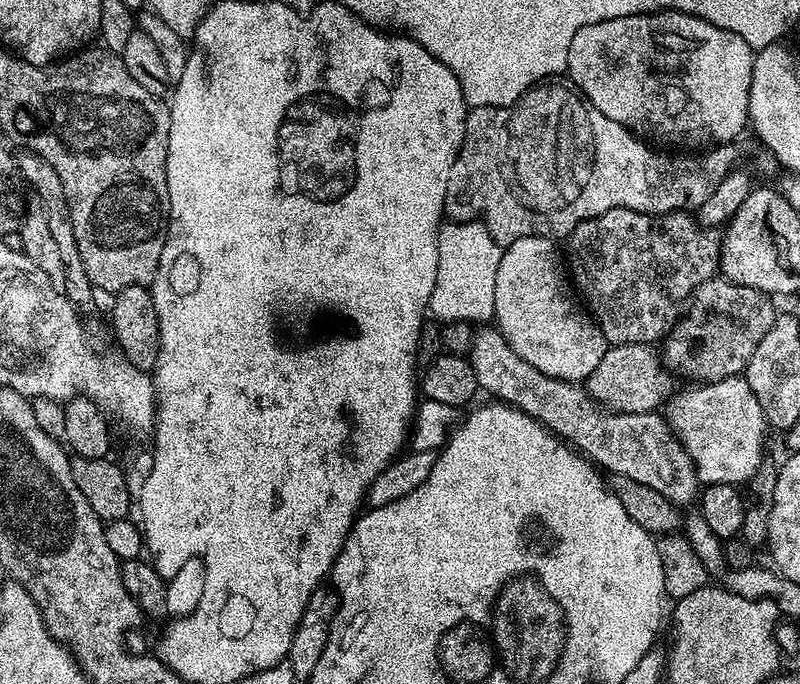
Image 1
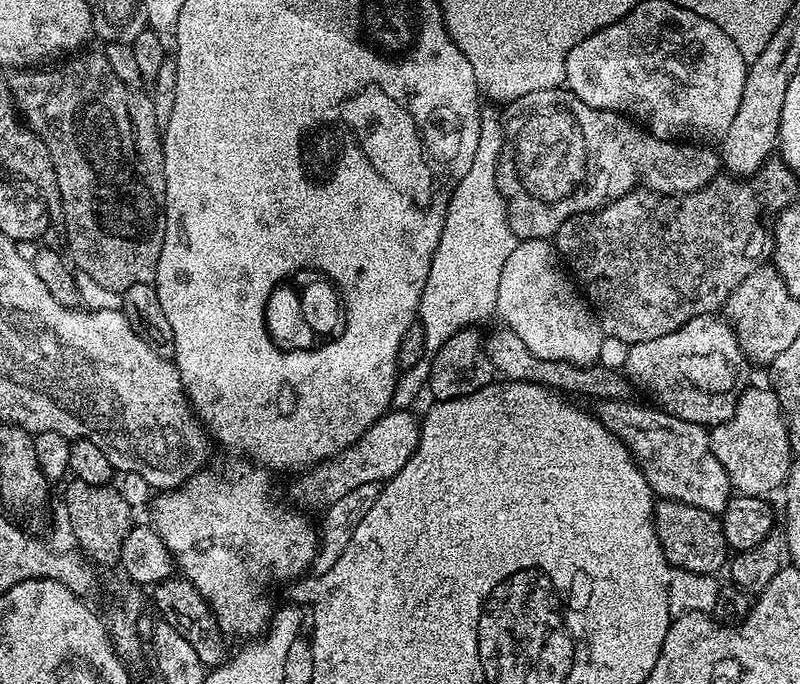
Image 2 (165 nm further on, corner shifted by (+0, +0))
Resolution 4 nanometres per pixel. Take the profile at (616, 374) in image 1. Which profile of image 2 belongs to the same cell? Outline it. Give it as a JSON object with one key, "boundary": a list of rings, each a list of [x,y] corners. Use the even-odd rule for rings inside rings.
{"boundary":[[[716,314],[690,318],[674,334],[627,345],[625,352],[624,376],[633,385],[641,384],[665,412],[686,422],[724,424],[734,414],[741,392],[750,384],[750,365],[732,325]]]}

